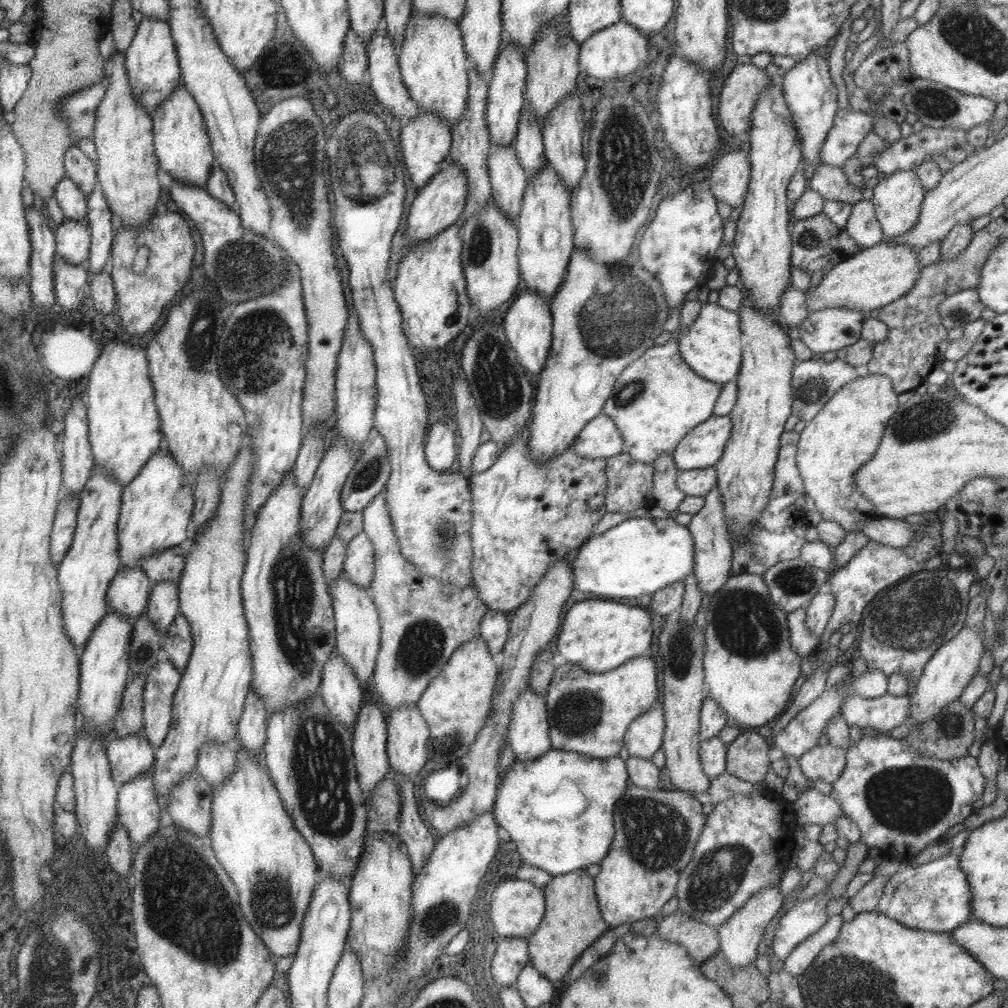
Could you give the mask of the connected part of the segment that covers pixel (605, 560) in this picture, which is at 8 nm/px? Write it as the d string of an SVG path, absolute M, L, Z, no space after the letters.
M632 517L598 536L591 536L572 556L574 589L604 598L653 595L668 584L684 582L694 571L694 539L687 526L671 517Z

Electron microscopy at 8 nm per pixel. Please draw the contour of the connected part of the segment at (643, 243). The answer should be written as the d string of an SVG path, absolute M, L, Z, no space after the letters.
M706 181L694 182L660 202L654 220L650 222L646 231L641 235L638 252L640 264L658 278L662 288L664 288L667 300L666 307L669 309L682 304L686 294L696 288L698 284L702 284L706 280L706 275L710 274L708 272L716 262L713 256L723 242L724 222L718 213L716 197Z

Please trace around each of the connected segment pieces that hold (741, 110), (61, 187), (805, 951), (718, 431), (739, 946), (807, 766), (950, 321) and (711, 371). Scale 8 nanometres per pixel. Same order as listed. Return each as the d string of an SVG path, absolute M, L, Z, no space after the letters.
M737 64L720 92L718 120L728 135L741 136L750 130L758 96L772 86L766 70L754 64Z
M65 176L55 186L55 193L53 195L58 201L65 219L82 221L86 226L89 226L87 224L87 196L80 190L76 181Z
M841 914L831 916L824 926L821 926L808 938L804 937L794 950L785 958L783 966L792 976L798 978L811 962L816 960L820 951L834 942L838 931L844 922Z
M729 415L708 418L677 444L672 452L676 466L681 471L716 466L729 441L731 430Z
M779 884L766 885L761 888L756 894L753 894L738 911L728 919L725 920L718 928L720 937L720 948L723 955L730 962L732 967L745 967L748 963L754 963L759 956L756 948L758 943L763 940L764 930L766 924L772 920L775 914L784 909L786 903L783 901L782 894L780 893Z
M832 743L813 746L799 756L799 765L810 781L833 783L844 772L847 750Z
M967 288L945 298L937 309L944 328L951 329L959 323L971 323L980 319L980 314L986 308L980 302L977 289Z
M704 303L696 320L678 339L680 355L698 376L723 384L735 381L741 367L740 317L736 311L722 308L718 303Z

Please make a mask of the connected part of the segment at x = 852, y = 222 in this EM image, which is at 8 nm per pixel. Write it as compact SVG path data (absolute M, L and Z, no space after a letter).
M860 200L853 205L846 229L847 233L862 248L876 246L885 237L875 216L875 207L871 200Z

